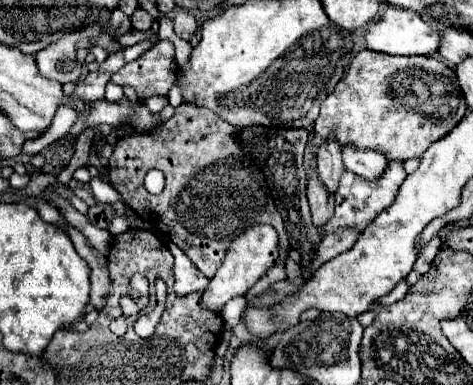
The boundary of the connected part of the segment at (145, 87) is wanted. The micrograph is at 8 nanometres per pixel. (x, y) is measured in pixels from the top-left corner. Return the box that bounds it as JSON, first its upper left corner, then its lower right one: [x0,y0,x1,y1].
[112,41,176,99]

